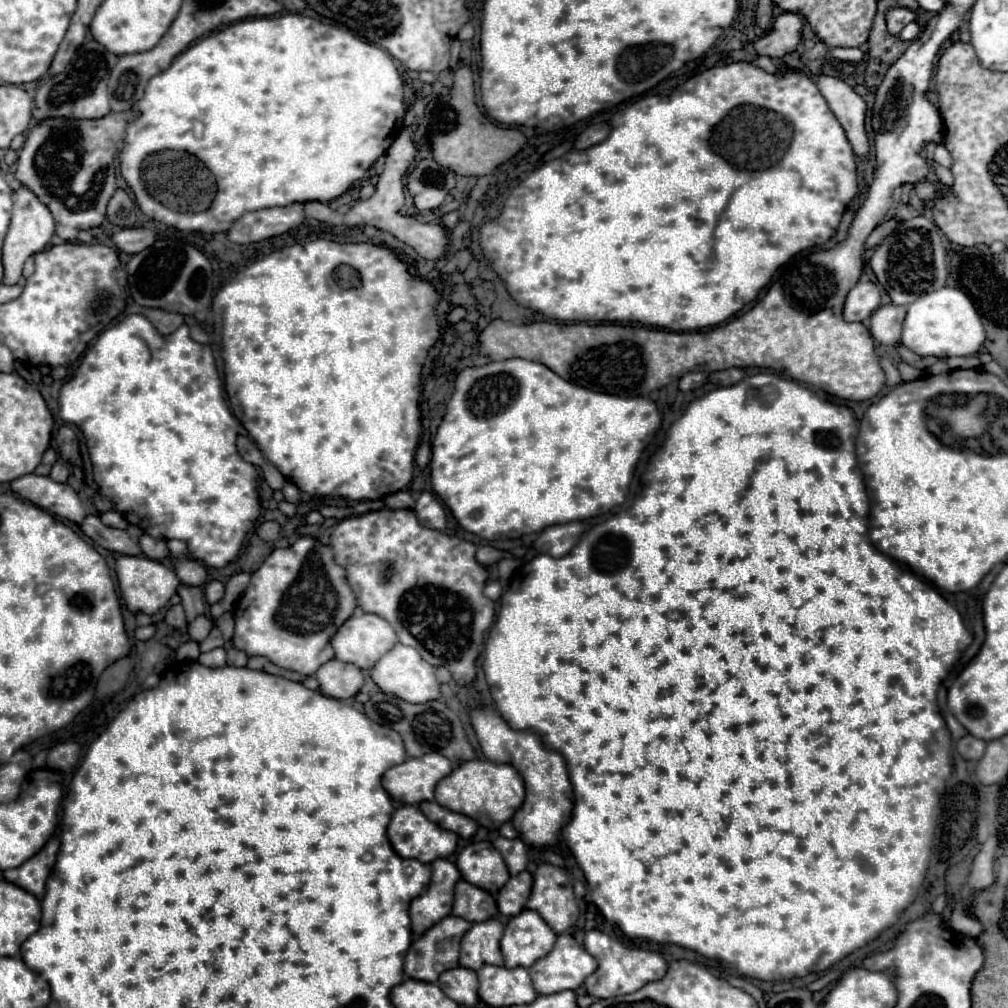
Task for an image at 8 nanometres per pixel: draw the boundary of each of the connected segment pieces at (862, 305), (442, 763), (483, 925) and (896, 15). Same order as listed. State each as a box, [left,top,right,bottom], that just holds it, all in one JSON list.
[[844,282,880,322],[382,754,452,804],[460,920,502,970],[886,8,918,36]]

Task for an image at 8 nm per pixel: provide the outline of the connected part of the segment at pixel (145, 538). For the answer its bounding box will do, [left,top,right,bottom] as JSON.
[140,534,168,560]

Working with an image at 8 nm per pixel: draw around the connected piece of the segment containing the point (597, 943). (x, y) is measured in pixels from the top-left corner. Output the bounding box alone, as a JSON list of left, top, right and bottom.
[584,930,666,998]

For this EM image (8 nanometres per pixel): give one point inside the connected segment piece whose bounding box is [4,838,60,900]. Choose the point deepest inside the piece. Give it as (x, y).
(32, 875)

